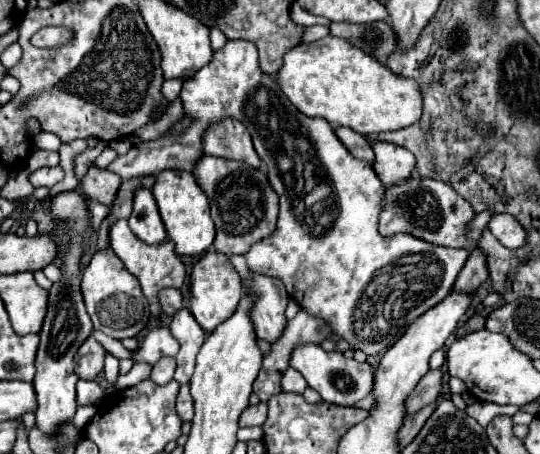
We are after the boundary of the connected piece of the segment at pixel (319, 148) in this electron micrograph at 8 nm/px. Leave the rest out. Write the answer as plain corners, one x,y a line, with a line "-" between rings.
227,40
223,48
215,50
213,60
201,68
201,72
195,72
195,76
183,82
181,100
185,114
195,120
193,126
185,134
163,134
153,142
141,142
133,146
125,156
117,156
107,166
109,172
117,172
121,178
157,174
169,168
189,172
195,160
203,156
201,136
205,128
211,122
233,116
241,120
243,126
251,132
253,146
259,158
267,164
269,182
279,194
279,220
275,232
253,244
245,254
247,266
253,272
279,278
285,284
289,296
299,302
301,308
327,320
335,334
345,338
351,348
363,350
367,356
381,354
393,346
395,340
403,334
405,326
409,326
417,316
433,308
449,294
469,252
463,248
441,248
439,244
417,240
405,232
389,238
381,236
377,232
377,220
383,208
385,186
373,172
373,164
349,156
347,148
341,144
341,140
337,140
327,120
309,118
291,104
291,100
281,92
277,80
261,72
255,44
245,40

